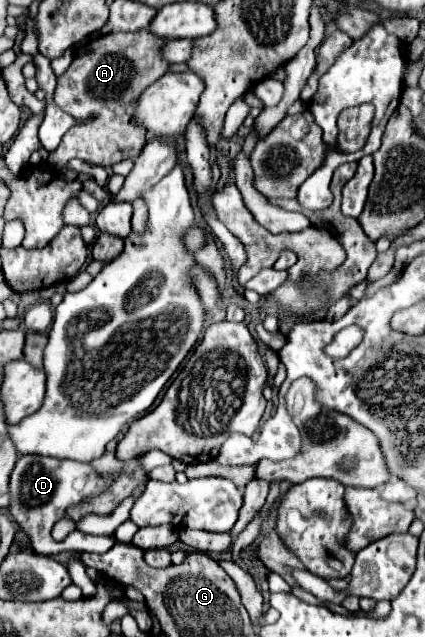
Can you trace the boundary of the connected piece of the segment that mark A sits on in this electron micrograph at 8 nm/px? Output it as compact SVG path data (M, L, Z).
M141 29L135 33L121 31L121 33L101 35L101 37L83 41L77 47L69 69L59 77L57 89L53 93L55 105L65 113L69 113L77 123L63 135L59 147L49 155L47 161L51 165L55 165L57 169L63 169L69 159L77 157L89 165L113 167L115 163L123 159L135 159L141 153L141 149L147 143L147 129L141 127L139 121L135 119L135 107L141 93L169 69L169 63L161 55L163 45L165 45L165 39L153 35L149 29Z

